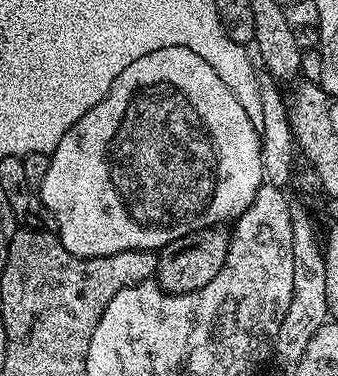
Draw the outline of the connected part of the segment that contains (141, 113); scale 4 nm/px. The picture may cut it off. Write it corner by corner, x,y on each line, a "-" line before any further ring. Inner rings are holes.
167,46
163,50
151,50
151,54
143,54
143,58
135,58
131,66
123,70
115,78
111,90
96,104
67,134
63,134
63,142
50,155
47,166
47,178
43,178
43,186
39,189
41,202
46,213
53,215
55,231
60,236
63,246
76,256
110,256
132,248
148,248
160,250
165,245
183,238
187,234
209,228
213,225
224,225
227,221
236,221
251,206
255,194
260,190
264,177
261,161
261,134
258,125
247,116
247,110
231,94
227,82
195,54
195,50
187,50
183,46

